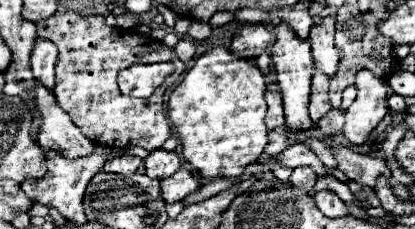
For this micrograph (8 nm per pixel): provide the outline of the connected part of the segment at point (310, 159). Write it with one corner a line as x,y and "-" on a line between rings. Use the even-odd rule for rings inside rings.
299,143
299,145
293,145
293,147
285,149
277,157
277,161
283,163
283,165
287,165
287,167
291,167
291,169
295,169
295,167
311,167
317,173
319,179
331,175
329,169
321,163
321,159
305,143

